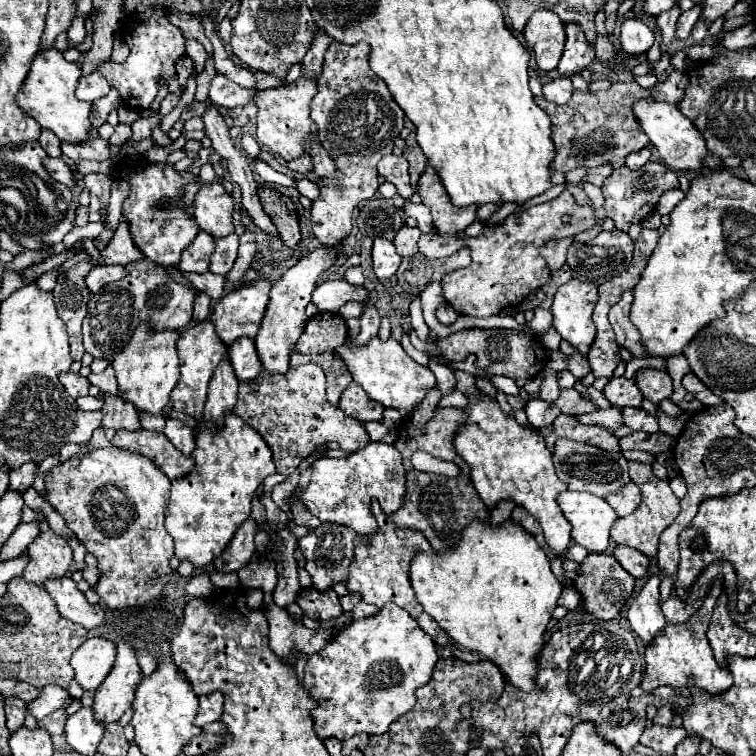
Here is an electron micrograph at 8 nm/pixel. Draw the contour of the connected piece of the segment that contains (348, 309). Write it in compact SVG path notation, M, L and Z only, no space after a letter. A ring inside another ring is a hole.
M356 301L347 302L340 308L338 314L345 320L348 318L359 318L363 314L362 304Z

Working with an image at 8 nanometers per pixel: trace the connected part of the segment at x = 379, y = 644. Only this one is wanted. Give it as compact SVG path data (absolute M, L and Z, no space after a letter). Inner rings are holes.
M386 604L370 618L352 620L344 630L338 632L336 638L324 646L324 650L310 656L304 670L304 688L318 702L318 708L310 712L318 738L324 740L332 736L344 742L360 732L368 736L384 734L396 718L406 714L416 704L414 690L428 684L436 660L438 654L434 640L404 608L398 608L396 604Z

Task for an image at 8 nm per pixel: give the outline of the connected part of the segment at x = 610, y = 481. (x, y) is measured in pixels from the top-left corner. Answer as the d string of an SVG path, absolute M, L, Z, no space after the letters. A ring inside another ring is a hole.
M558 438L554 444L554 466L556 466L558 478L568 484L568 490L590 492L590 494L600 496L600 498L604 498L610 492L620 490L626 482L630 482L628 462L622 456L622 452L614 454L614 452L600 450L592 444L572 442L572 440L564 440L564 438Z

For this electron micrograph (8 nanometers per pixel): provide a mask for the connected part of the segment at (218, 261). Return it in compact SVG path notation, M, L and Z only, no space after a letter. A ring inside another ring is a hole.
M232 234L224 240L216 240L216 250L214 250L212 262L210 262L210 272L226 276L234 266L236 250L238 250L238 236L236 234Z

